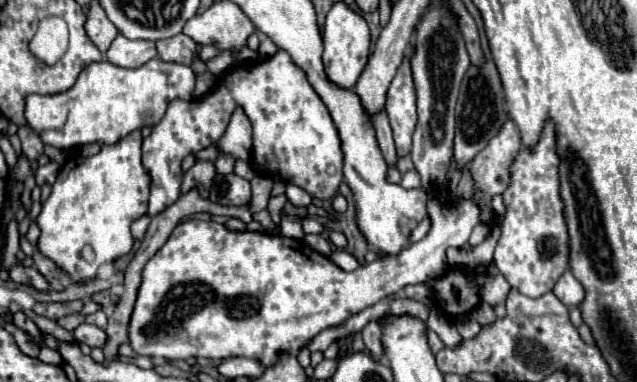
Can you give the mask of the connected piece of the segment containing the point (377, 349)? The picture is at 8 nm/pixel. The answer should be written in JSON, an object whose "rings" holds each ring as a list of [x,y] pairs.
{"rings":[[[369,323],[361,333],[363,333],[363,341],[365,341],[365,347],[367,347],[369,355],[375,357],[375,361],[381,361],[381,353],[383,353],[381,325],[379,323]]]}

